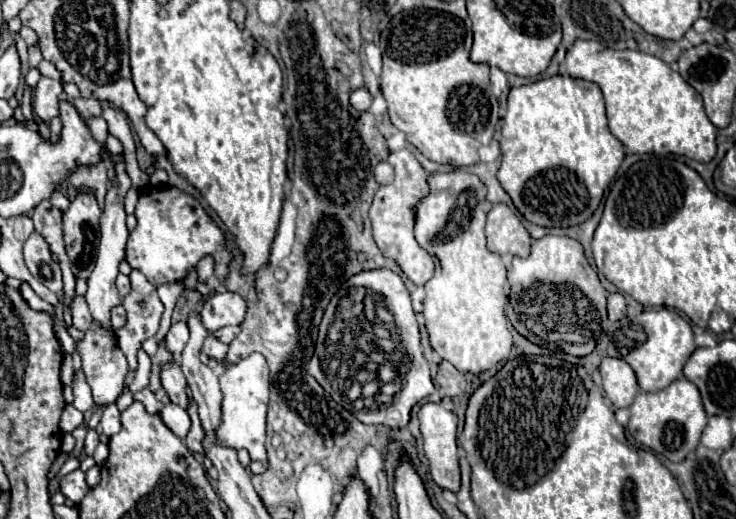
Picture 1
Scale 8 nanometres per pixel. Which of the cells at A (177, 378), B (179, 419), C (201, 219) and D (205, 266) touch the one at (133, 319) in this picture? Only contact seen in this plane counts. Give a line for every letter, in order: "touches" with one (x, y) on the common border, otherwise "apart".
A: apart
B: apart
C: touches (145, 277)
D: apart

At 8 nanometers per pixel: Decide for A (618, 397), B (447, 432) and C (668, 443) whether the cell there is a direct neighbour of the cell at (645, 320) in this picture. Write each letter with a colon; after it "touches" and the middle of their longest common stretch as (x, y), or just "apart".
A: touches (628, 365)
B: apart
C: touches (660, 390)

